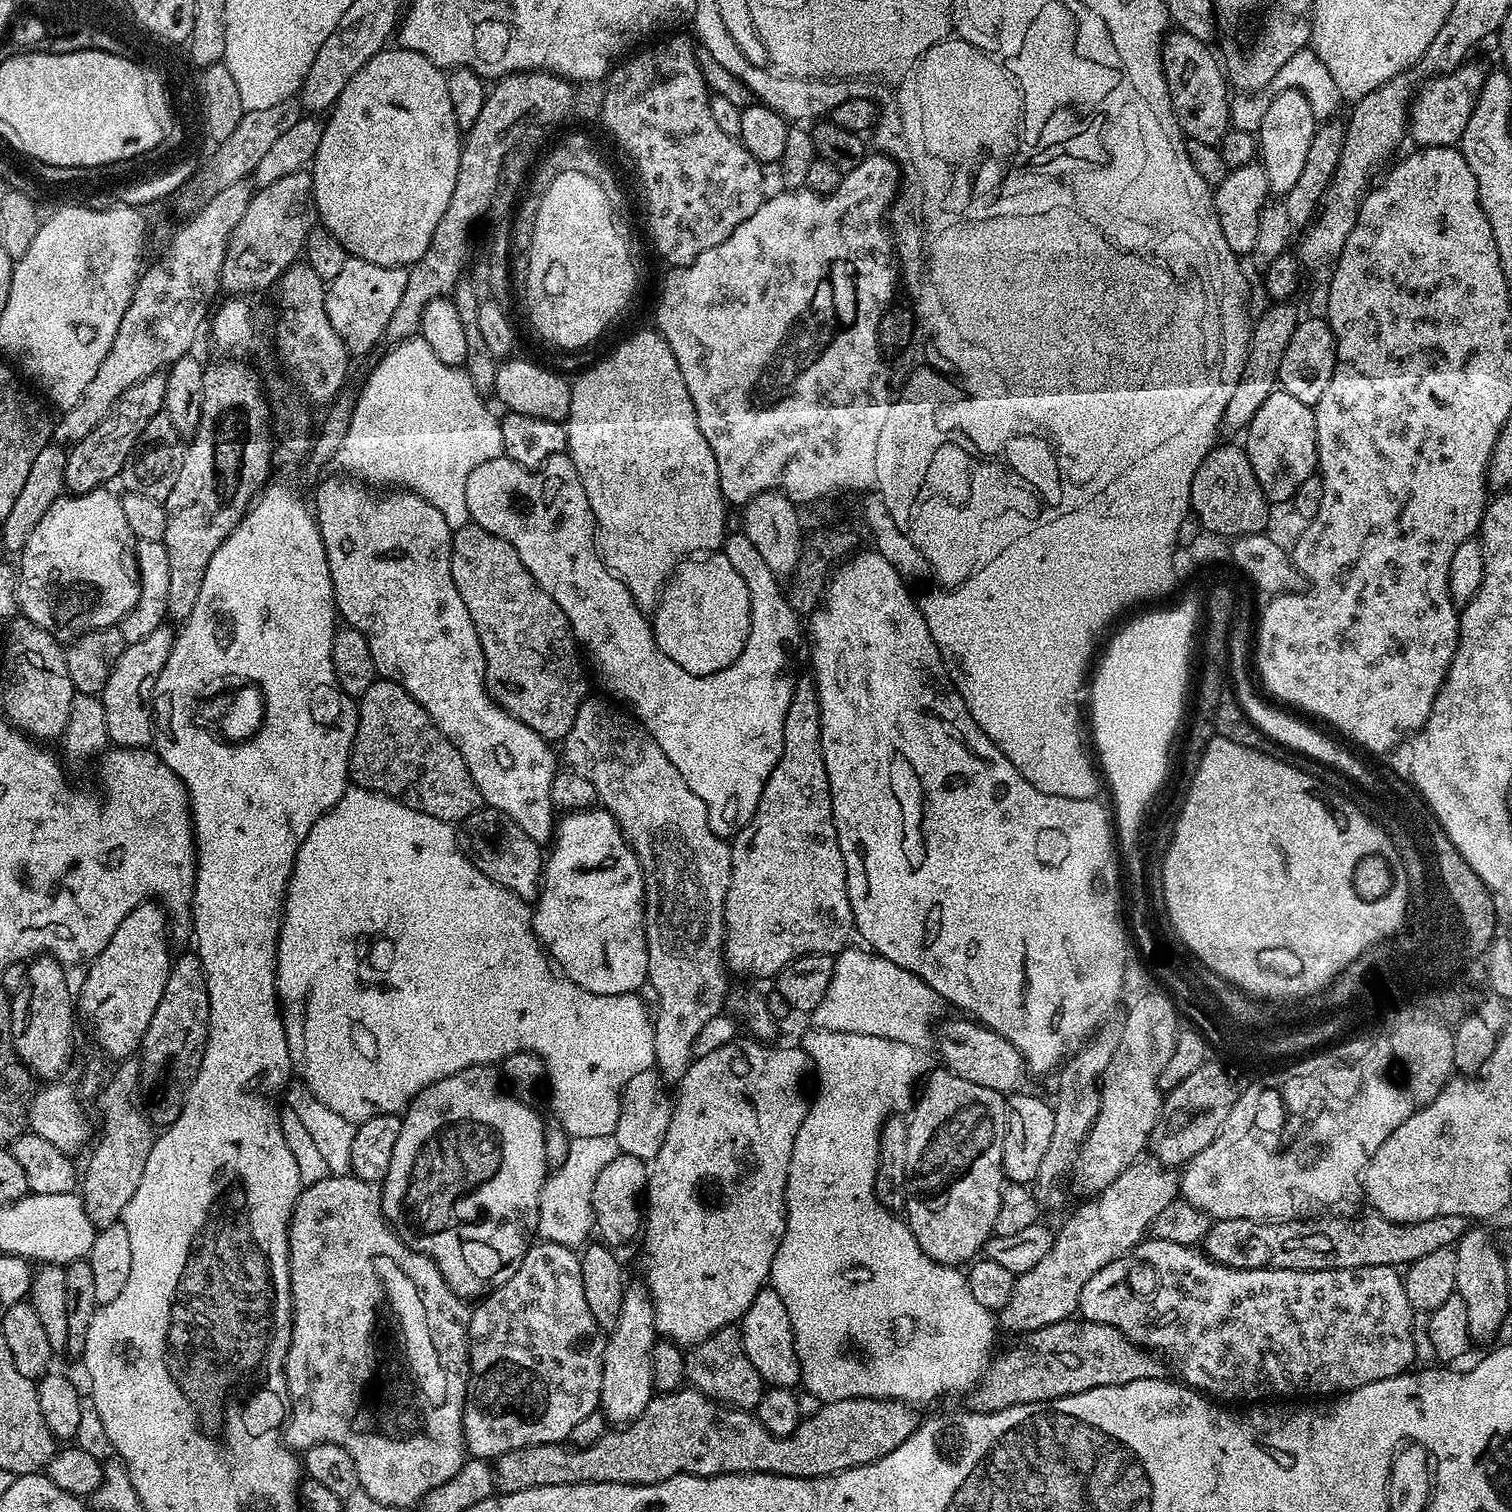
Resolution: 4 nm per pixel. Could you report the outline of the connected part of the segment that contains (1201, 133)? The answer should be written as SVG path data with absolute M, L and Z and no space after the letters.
M1179 30L1169 31L1164 41L1164 77L1168 83L1168 92L1172 96L1172 109L1176 115L1176 121L1180 123L1180 131L1188 140L1219 145L1220 139L1230 130L1230 124L1228 124L1230 85L1217 53L1213 49L1212 53L1208 47L1205 41L1194 38L1190 34Z

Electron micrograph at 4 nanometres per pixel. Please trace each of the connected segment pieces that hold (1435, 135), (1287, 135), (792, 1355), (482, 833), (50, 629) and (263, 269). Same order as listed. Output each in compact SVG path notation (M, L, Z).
M1465 62L1454 72L1429 79L1415 93L1410 105L1408 132L1419 147L1448 148L1455 147L1459 143L1462 134L1465 133L1466 122L1470 122L1470 114L1476 101L1480 99L1486 75L1485 69L1482 70L1472 63Z
M1298 89L1277 91L1273 100L1267 101L1264 117L1258 133L1258 156L1268 179L1269 189L1273 193L1286 194L1297 185L1305 165L1306 154L1318 127L1318 121L1311 112L1310 102Z
M772 1287L761 1288L754 1302L750 1302L738 1327L742 1334L746 1358L754 1362L754 1370L758 1370L765 1385L795 1389L800 1384L800 1359L796 1353L794 1330L790 1326L790 1314L786 1314L786 1305Z
M481 806L474 814L459 821L458 839L466 858L470 858L470 862L474 862L474 866L482 870L486 878L508 888L523 900L534 902L540 897L545 861L541 845L535 844L530 834L526 834L526 830L522 830L522 826L514 823L505 812Z
M98 487L88 493L63 494L54 501L46 514L42 515L41 521L30 531L26 538L24 547L18 552L20 564L18 563L18 583L16 586L16 602L19 611L34 626L46 630L50 635L61 642L71 642L79 636L85 636L87 632L93 632L99 628L114 628L119 625L122 617L129 612L138 602L140 593L140 576L136 572L136 545L138 543L136 535L130 530L130 522L126 522L126 514L120 505L120 496L117 493L107 492L107 487Z
M311 171L295 172L259 189L228 239L228 252L220 271L221 289L240 298L255 288L273 287L280 275L301 259L306 238L317 220Z

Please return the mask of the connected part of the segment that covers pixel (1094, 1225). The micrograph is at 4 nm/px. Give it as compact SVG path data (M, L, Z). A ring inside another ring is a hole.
M1141 1158L1135 1164L1131 1164L1110 1186L1106 1186L1100 1192L1089 1195L1085 1204L1080 1204L1068 1216L1068 1221L1061 1226L1060 1232L1053 1239L1050 1254L1034 1266L1034 1270L1022 1272L1016 1276L1016 1285L1012 1291L1010 1302L1006 1302L1004 1308L999 1309L998 1324L1001 1329L1009 1328L1015 1334L1033 1332L1047 1324L1053 1324L1059 1320L1069 1319L1079 1309L1082 1286L1102 1270L1110 1262L1122 1258L1132 1251L1146 1233L1151 1229L1154 1218L1161 1210L1166 1210L1172 1200L1178 1196L1178 1176L1171 1167L1165 1166L1155 1158Z

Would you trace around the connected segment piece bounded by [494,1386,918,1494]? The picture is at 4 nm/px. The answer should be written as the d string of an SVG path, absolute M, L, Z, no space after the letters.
M691 1386L680 1388L676 1392L661 1392L653 1395L652 1400L646 1406L644 1413L632 1420L631 1423L625 1423L623 1426L613 1427L611 1430L605 1431L602 1438L598 1438L598 1442L594 1442L585 1448L573 1448L567 1443L559 1444L539 1444L538 1446L526 1446L518 1450L510 1450L506 1454L495 1457L494 1471L496 1474L496 1486L501 1493L521 1492L527 1488L541 1488L542 1486L566 1486L567 1484L657 1484L663 1480L669 1480L675 1476L725 1476L726 1474L734 1474L735 1472L743 1472L751 1474L753 1472L765 1472L766 1474L778 1474L779 1476L793 1476L794 1478L814 1478L815 1476L833 1476L835 1472L845 1472L851 1468L857 1468L863 1464L869 1464L875 1460L880 1460L886 1454L890 1454L898 1446L902 1446L902 1442L906 1442L906 1438L910 1438L910 1434L914 1434L918 1423L918 1416L915 1416L913 1409L909 1405L898 1400L875 1400L874 1398L846 1398L845 1400L829 1400L819 1405L813 1416L805 1415L801 1419L800 1424L794 1430L794 1434L789 1436L775 1436L770 1434L770 1430L766 1430L766 1426L762 1426L762 1422L758 1422L755 1415L751 1411L742 1408L729 1408L721 1406L715 1400L711 1400L709 1396L703 1396L702 1393L696 1391Z

